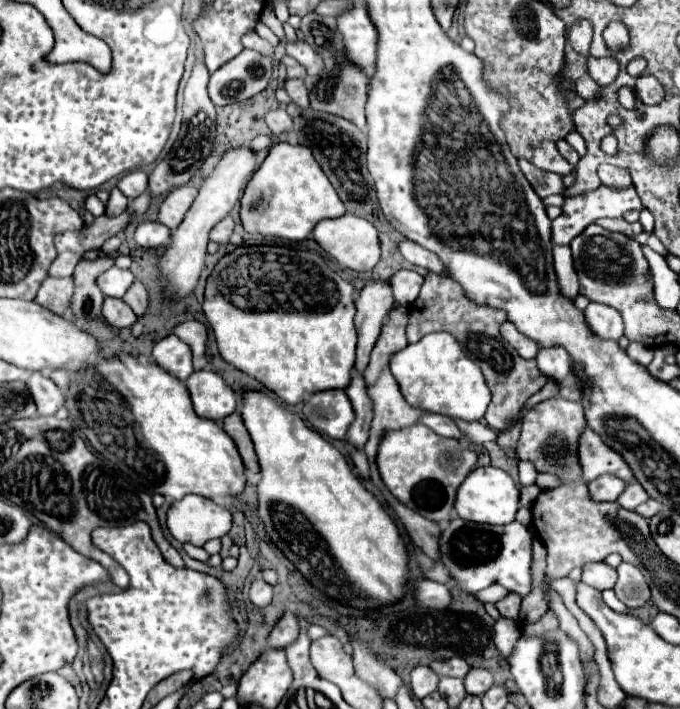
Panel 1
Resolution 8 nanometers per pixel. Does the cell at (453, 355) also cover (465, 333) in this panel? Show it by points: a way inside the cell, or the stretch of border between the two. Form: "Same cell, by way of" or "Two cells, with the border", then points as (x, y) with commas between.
Two cells, with the border (408, 343), (414, 344), (423, 336), (433, 332), (450, 332), (460, 342), (465, 354), (474, 363), (479, 365), (492, 394)

